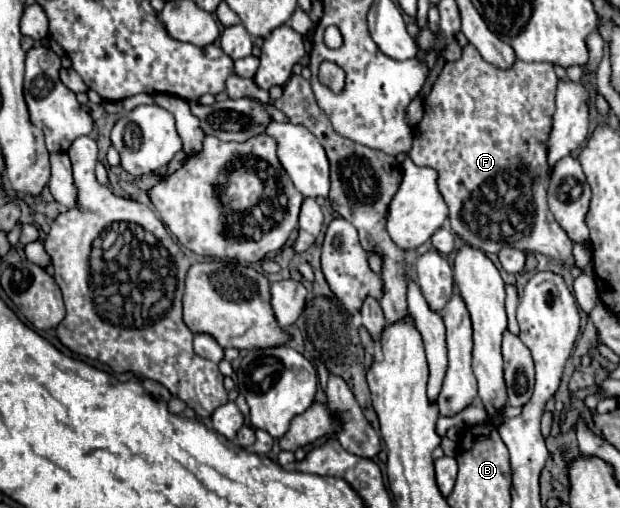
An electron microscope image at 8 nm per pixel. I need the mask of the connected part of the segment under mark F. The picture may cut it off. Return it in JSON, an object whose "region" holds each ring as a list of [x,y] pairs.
{"region":[[[466,45],[462,49],[462,59],[454,61],[454,63],[446,63],[442,73],[438,75],[432,93],[426,97],[424,101],[424,117],[418,123],[418,127],[414,129],[414,145],[408,153],[408,157],[412,159],[414,165],[420,167],[432,167],[438,171],[438,189],[450,209],[450,227],[452,231],[466,243],[470,243],[476,249],[482,249],[484,253],[498,253],[502,247],[516,247],[522,251],[534,251],[534,253],[542,253],[546,257],[552,259],[560,259],[564,261],[568,267],[576,267],[574,263],[574,255],[572,255],[572,239],[566,235],[566,231],[562,231],[562,227],[556,223],[554,215],[548,209],[546,203],[546,139],[548,133],[552,129],[552,113],[554,113],[554,95],[556,95],[556,87],[558,87],[558,77],[554,73],[554,67],[550,63],[524,63],[524,61],[516,61],[512,69],[502,71],[490,63],[486,63],[480,53],[472,47]]]}

